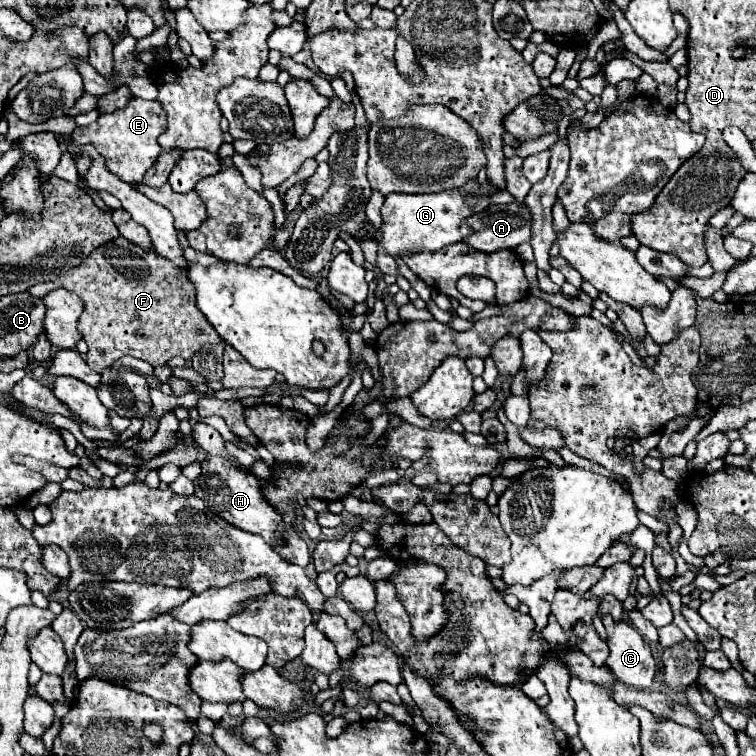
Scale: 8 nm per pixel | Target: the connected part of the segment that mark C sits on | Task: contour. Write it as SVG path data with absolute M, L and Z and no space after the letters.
M603 617L603 625L607 629L605 641L609 647L609 657L603 665L609 667L621 683L649 689L655 675L655 659L649 643L625 621L617 623Z

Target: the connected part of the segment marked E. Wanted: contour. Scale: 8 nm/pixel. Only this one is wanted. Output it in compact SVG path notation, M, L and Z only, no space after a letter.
M131 97L127 107L99 115L99 119L87 127L77 127L73 131L73 143L75 145L95 145L97 153L105 159L105 165L113 175L119 179L125 179L125 183L139 183L147 169L159 159L161 147L157 143L157 137L165 129L165 111L161 111L161 103L157 101L143 101L137 97Z

